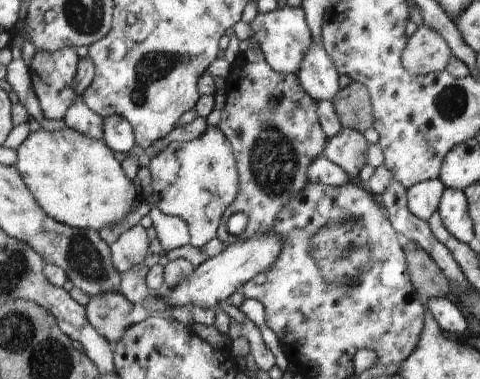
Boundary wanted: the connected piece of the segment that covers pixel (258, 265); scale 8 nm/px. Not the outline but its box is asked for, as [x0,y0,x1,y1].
[155,232,283,308]

